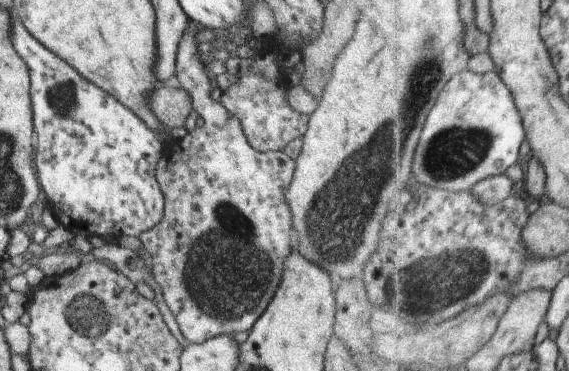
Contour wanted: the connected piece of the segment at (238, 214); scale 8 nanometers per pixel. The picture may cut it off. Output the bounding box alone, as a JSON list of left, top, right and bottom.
[137,20,295,343]

